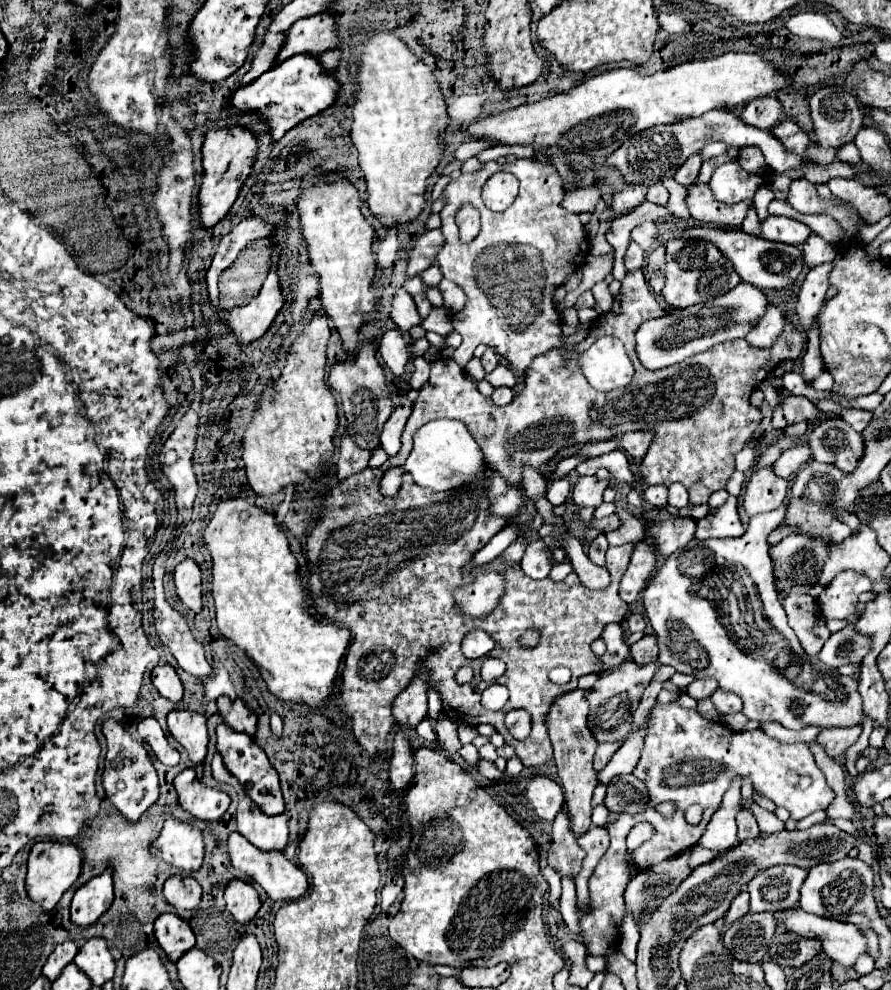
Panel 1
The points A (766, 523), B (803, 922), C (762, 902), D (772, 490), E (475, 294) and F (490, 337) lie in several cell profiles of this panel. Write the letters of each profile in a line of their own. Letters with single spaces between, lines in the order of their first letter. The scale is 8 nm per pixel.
A
B
C
D
E F

